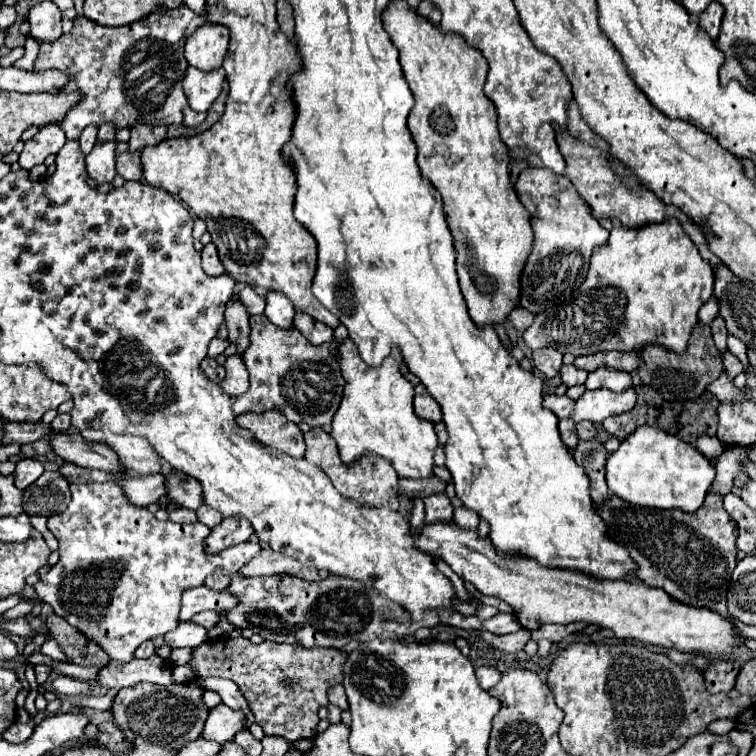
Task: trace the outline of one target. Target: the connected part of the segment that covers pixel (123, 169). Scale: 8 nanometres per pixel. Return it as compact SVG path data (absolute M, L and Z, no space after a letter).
M122 152L116 154L116 170L126 180L140 180L142 178L142 164L140 164L140 152Z

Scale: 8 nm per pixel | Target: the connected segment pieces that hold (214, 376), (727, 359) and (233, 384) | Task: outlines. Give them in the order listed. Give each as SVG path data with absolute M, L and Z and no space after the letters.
M204 358L200 366L202 366L202 370L206 372L206 376L208 376L212 382L220 382L220 380L224 378L224 368L222 368L216 360L212 360L212 358Z
M726 352L726 354L722 356L722 362L724 362L724 368L726 368L726 372L728 372L730 378L734 378L736 374L740 374L740 372L744 370L742 364L740 364L740 360L738 360L734 354L730 354L730 352Z
M238 354L228 356L224 362L226 368L226 378L220 382L222 390L230 396L242 396L248 390L248 370Z

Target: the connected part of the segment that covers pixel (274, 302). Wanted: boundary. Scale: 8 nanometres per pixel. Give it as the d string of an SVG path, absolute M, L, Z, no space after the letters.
M268 292L266 294L266 310L264 314L268 320L280 328L292 328L294 318L294 304L282 292Z

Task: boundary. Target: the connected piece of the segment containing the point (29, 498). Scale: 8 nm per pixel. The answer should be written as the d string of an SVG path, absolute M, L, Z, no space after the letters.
M44 472L24 490L24 512L28 516L52 516L62 512L70 500L68 480L60 472Z

